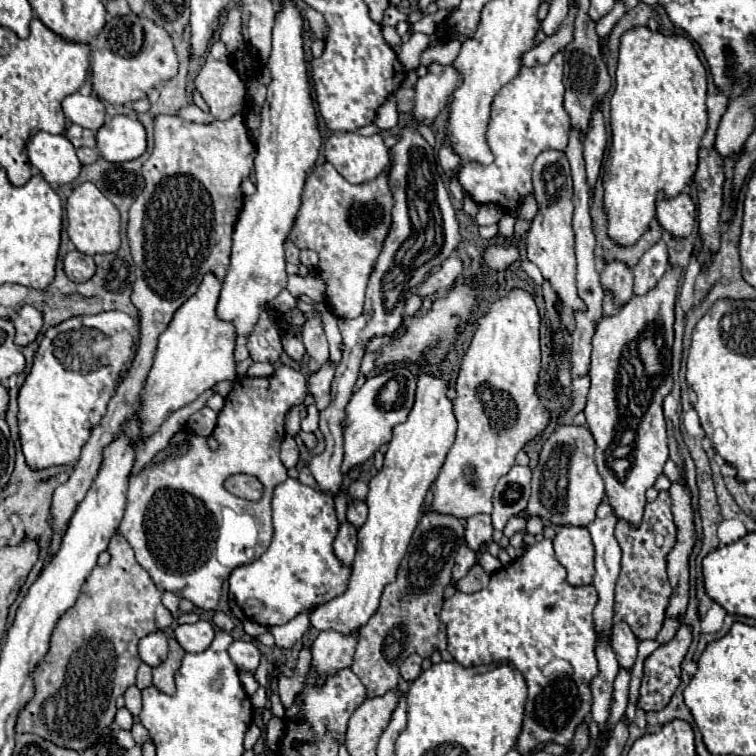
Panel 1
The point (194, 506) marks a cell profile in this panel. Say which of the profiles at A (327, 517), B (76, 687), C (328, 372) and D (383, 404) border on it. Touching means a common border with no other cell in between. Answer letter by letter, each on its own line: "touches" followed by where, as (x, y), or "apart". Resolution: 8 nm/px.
A: touches (271, 514)
B: touches (139, 563)
C: touches (307, 385)
D: apart

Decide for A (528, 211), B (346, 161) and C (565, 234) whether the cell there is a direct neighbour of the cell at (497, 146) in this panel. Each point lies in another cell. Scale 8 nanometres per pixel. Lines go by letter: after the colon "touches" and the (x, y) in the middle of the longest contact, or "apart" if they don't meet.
A: touches (524, 200)
B: apart
C: touches (534, 162)

